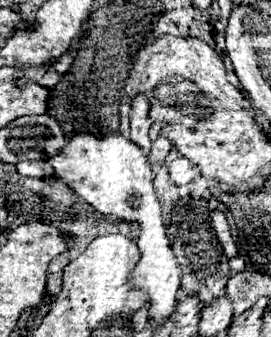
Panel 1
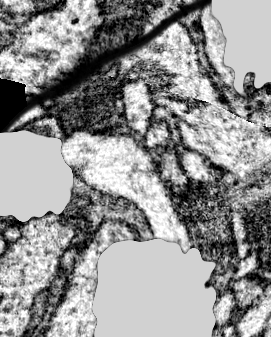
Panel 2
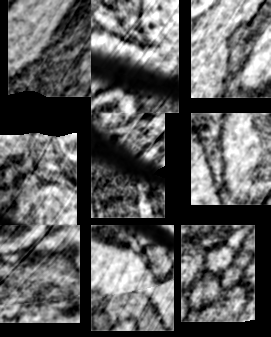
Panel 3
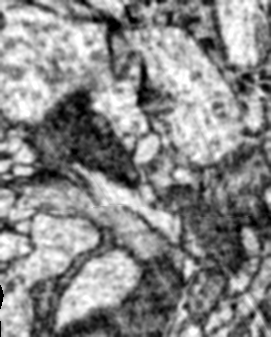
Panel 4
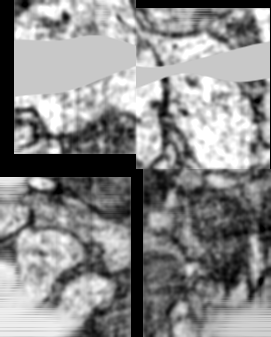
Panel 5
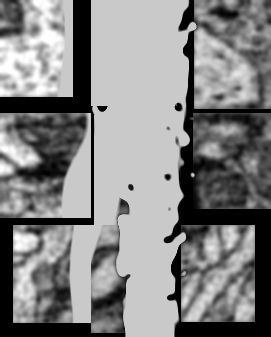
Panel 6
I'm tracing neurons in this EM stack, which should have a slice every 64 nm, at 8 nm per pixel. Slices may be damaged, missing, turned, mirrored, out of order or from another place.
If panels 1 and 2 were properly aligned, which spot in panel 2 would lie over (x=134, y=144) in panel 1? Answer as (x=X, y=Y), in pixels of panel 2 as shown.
(x=128, y=131)

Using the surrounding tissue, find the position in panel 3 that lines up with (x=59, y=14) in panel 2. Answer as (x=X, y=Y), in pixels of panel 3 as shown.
(x=127, y=40)

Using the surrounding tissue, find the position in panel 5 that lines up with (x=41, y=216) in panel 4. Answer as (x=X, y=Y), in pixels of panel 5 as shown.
(x=21, y=233)

